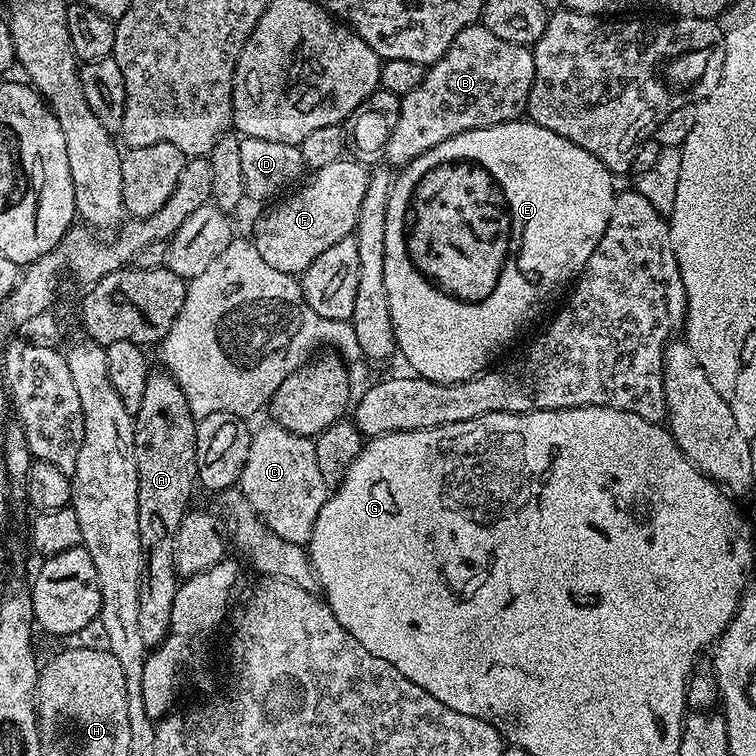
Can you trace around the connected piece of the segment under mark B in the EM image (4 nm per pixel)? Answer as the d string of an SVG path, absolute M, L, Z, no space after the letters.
M480 22L464 28L458 38L450 42L446 54L439 62L425 71L422 82L414 86L410 94L400 97L398 122L386 142L383 159L389 160L389 165L403 166L409 164L418 154L438 146L438 142L444 142L454 134L521 119L528 110L528 95L533 82L534 58L531 47L502 42L502 38L490 34L490 30L486 30Z

